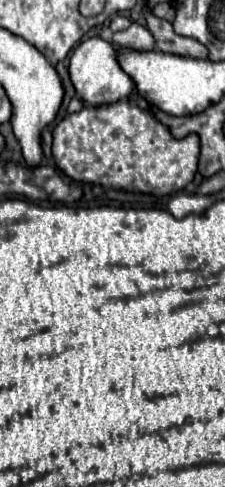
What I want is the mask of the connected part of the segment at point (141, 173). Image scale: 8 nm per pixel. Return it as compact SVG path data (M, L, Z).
M126 99L102 107L84 105L80 111L66 115L54 127L52 137L56 167L74 181L156 197L182 191L194 179L200 155L198 135L174 139L168 127L140 107L130 107Z

